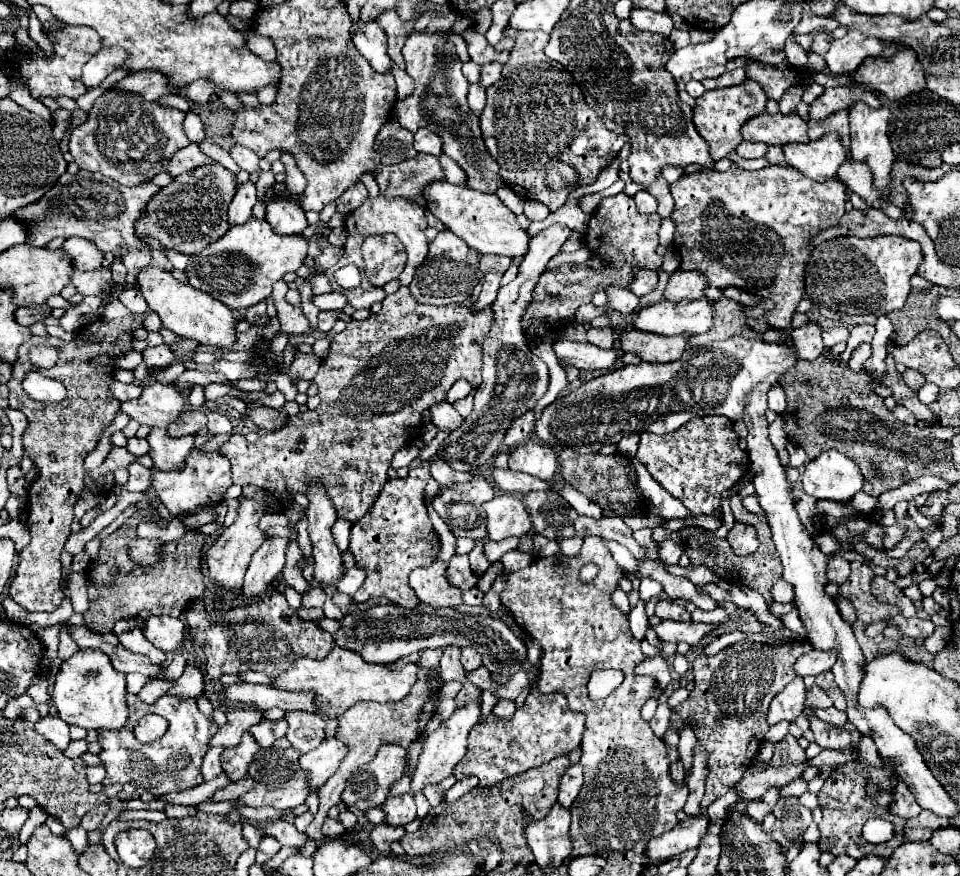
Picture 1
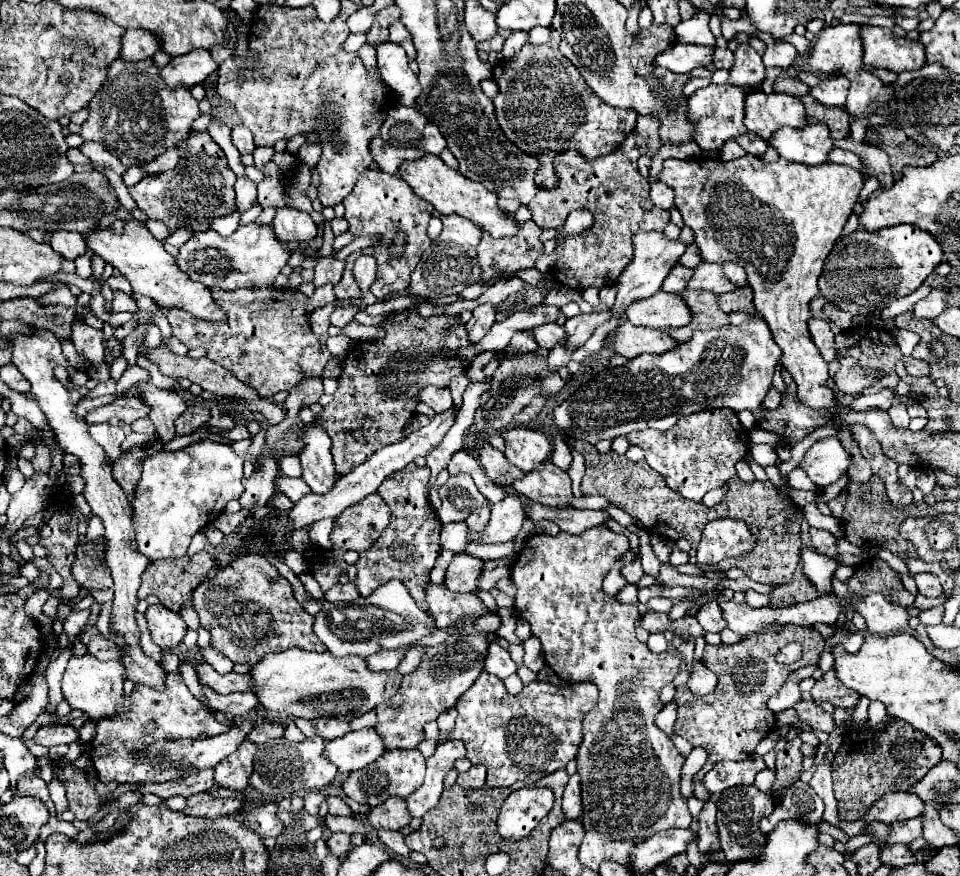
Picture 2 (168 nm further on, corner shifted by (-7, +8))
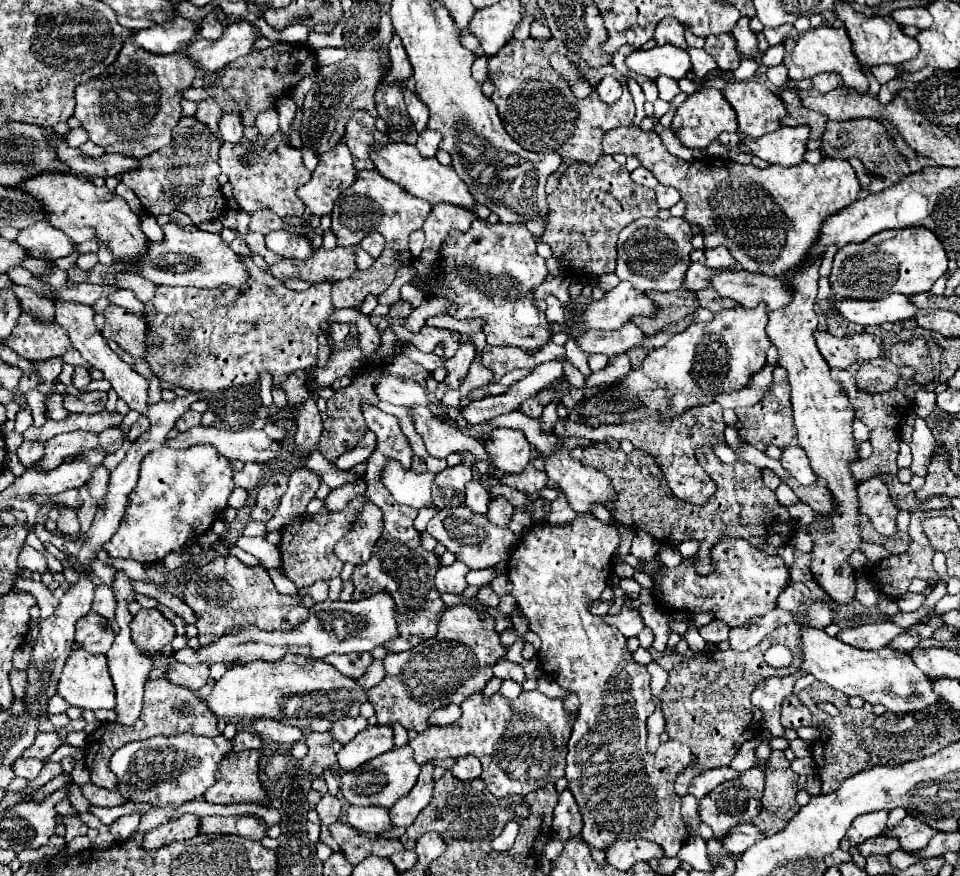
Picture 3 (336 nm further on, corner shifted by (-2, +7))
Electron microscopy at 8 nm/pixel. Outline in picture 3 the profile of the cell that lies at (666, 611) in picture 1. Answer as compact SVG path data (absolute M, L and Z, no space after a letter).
M711 621L709 625L701 627L701 637L707 641L707 643L721 643L721 641L727 641L729 639L729 627L723 623L723 621Z

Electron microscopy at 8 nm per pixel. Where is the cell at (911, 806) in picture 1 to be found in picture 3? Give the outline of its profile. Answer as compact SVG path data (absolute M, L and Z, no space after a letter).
M885 811L861 815L861 817L857 817L853 821L853 825L849 827L849 831L841 839L841 845L839 847L843 851L849 851L851 847L857 847L857 845L861 845L867 839L881 835L885 827L887 827L887 813Z

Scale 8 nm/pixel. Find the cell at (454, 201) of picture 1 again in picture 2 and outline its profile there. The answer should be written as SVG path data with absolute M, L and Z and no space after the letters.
M426 154L420 160L412 160L412 162L404 162L400 166L398 176L402 180L406 180L412 190L424 198L426 202L430 202L440 214L458 214L462 218L468 218L470 222L474 222L476 226L480 226L484 232L490 232L490 236L494 238L506 238L506 236L516 236L520 224L512 218L510 212L504 212L498 206L498 194L492 190L486 190L482 186L482 182L474 182L466 176L462 176L458 170L448 168L438 156L434 154Z

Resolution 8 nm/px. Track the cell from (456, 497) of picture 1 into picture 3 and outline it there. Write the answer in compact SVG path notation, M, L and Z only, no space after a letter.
M447 467L435 477L433 499L437 507L457 507L465 501L465 483L471 481L471 467Z

